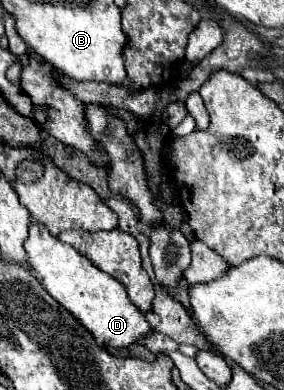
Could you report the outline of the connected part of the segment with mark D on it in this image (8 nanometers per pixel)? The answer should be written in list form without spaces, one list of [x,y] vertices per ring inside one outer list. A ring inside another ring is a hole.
[[[34,218],[30,222],[30,236],[24,244],[24,250],[26,262],[36,280],[56,302],[60,302],[82,322],[84,328],[88,328],[96,336],[96,342],[100,346],[130,346],[142,334],[150,332],[150,324],[146,322],[144,314],[130,304],[126,288],[118,280],[108,276],[106,272],[100,272],[92,262],[88,262],[88,258],[84,258],[72,246],[60,242],[48,232],[44,224]]]

